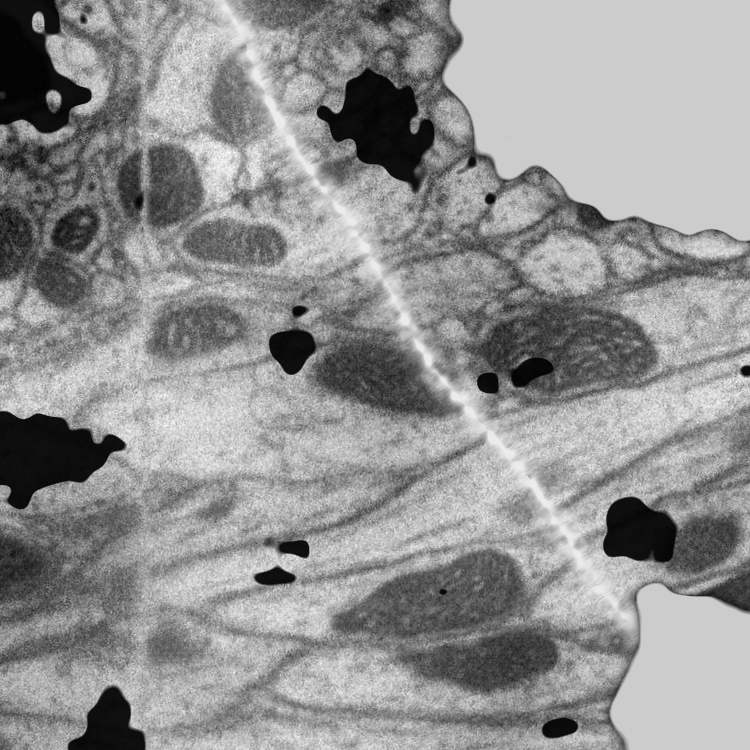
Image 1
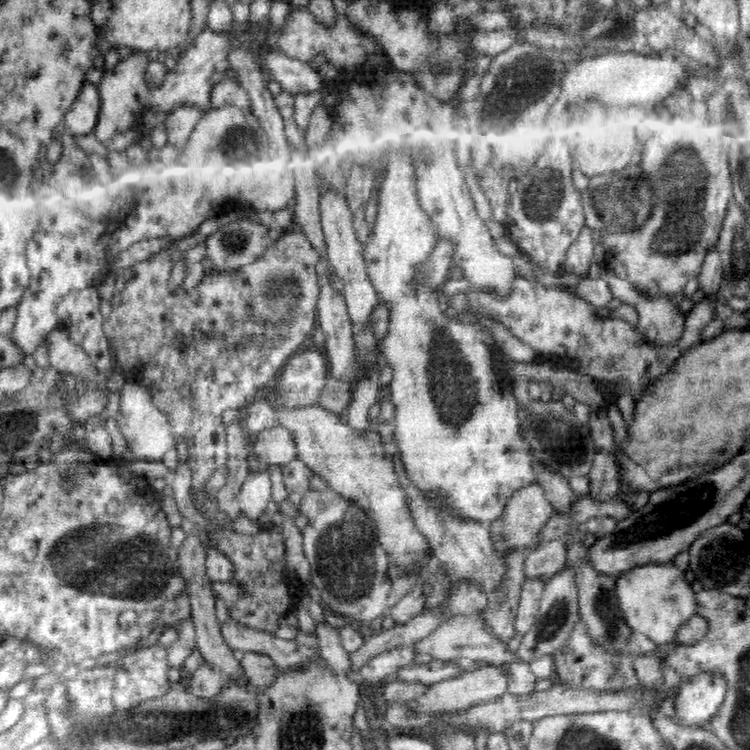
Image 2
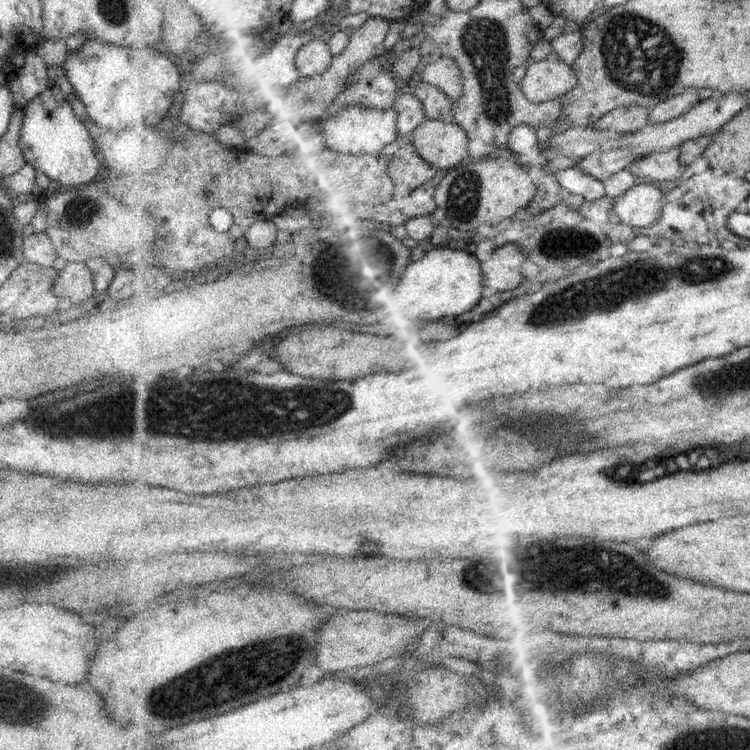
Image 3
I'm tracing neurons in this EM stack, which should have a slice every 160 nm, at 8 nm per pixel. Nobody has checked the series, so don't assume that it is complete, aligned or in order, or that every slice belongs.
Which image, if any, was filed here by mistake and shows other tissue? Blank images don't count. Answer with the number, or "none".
2

